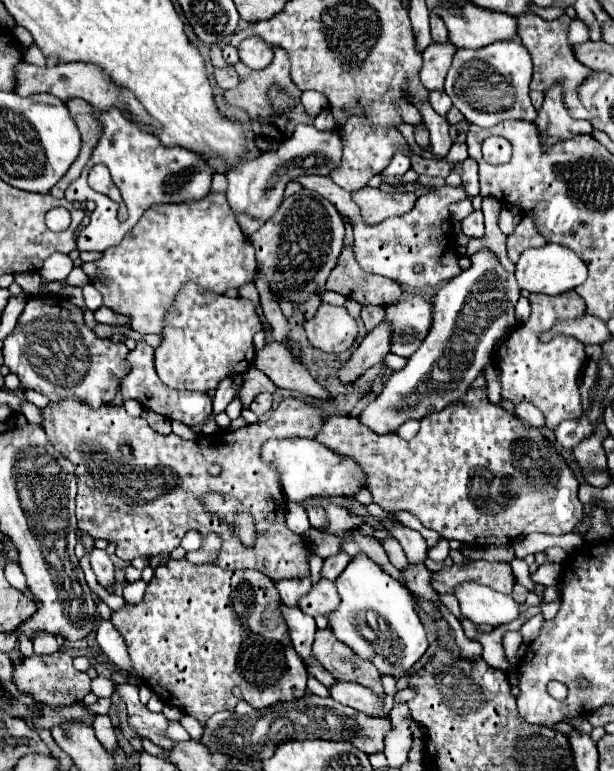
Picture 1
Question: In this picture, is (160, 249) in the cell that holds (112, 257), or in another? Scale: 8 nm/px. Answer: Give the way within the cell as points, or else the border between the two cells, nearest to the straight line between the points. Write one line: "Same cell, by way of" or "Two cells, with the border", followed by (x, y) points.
Same cell, by way of (136, 270)

